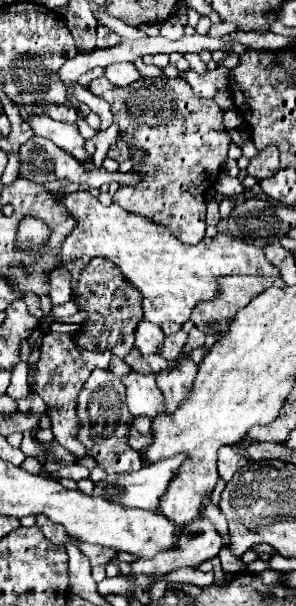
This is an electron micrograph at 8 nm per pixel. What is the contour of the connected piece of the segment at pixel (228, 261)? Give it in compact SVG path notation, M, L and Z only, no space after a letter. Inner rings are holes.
M88 191L68 193L60 202L78 219L74 231L64 239L60 257L60 267L74 267L72 289L76 287L76 277L88 259L106 257L120 267L132 285L140 289L146 321L156 325L186 323L198 303L218 297L218 279L224 275L280 275L280 269L266 259L260 247L226 233L218 233L212 239L204 237L198 245L184 245L168 231L168 227L130 213L114 203L106 207Z

